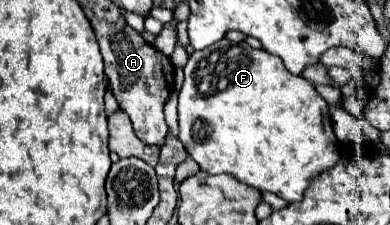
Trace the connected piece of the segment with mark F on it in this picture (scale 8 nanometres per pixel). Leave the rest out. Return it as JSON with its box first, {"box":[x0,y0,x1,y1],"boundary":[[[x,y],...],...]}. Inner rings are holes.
{"box":[179,39,341,201],"boundary":[[[221,39],[207,49],[195,51],[183,71],[185,83],[179,91],[179,139],[203,171],[211,175],[231,173],[259,191],[271,191],[285,201],[301,201],[311,179],[341,159],[327,101],[305,77],[289,73],[277,55],[265,53],[265,49],[253,49],[245,41],[231,43],[229,39]]]}

